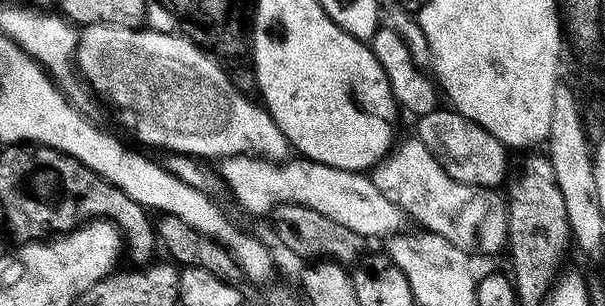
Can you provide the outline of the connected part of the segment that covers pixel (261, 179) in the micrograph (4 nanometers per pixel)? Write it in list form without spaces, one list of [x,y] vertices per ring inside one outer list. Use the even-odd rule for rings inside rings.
[[[252,154],[226,156],[220,161],[219,180],[229,187],[238,206],[246,208],[253,216],[272,213],[280,204],[298,204],[311,206],[311,210],[327,214],[327,218],[339,222],[339,226],[347,226],[347,230],[355,230],[355,234],[366,238],[388,238],[398,235],[404,229],[401,227],[407,223],[406,214],[375,188],[375,182],[364,171],[348,172],[314,160],[293,159],[278,162]]]

